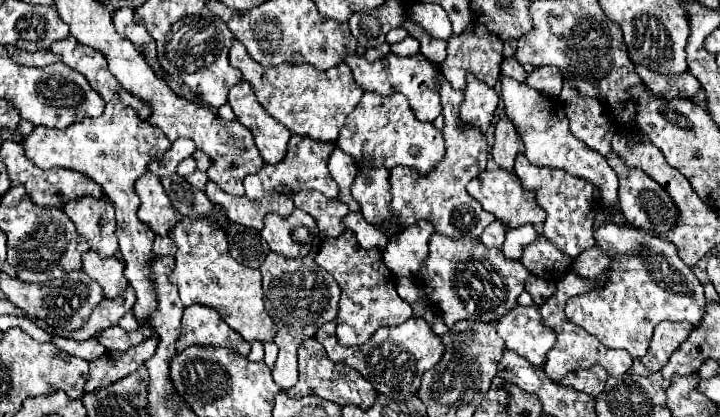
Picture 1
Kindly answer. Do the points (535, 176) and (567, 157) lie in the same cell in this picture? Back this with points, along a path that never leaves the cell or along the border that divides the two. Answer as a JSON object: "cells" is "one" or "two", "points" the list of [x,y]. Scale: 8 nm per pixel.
{"cells":"two","points":[[524,153],[527,160],[533,166],[563,169],[571,174],[571,176],[584,178],[586,181],[597,185],[601,193],[603,208]]}

